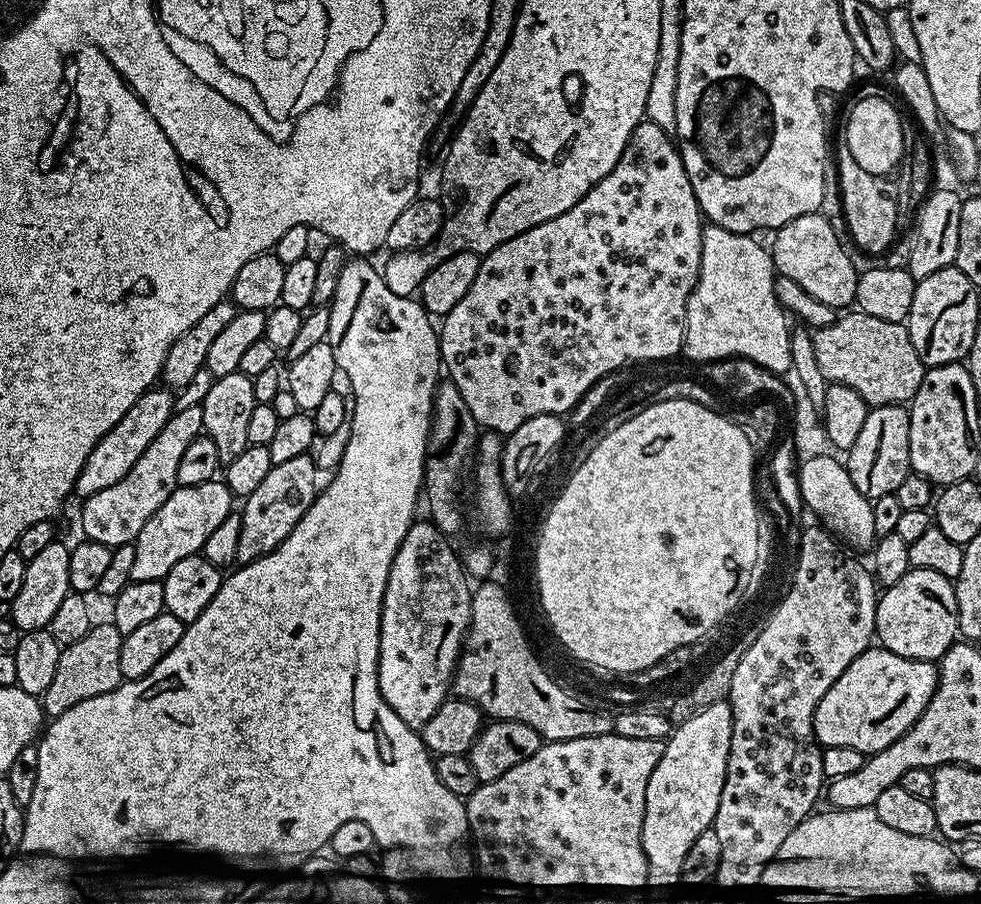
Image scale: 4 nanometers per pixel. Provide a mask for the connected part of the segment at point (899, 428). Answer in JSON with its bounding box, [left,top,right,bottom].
[846,404,912,502]

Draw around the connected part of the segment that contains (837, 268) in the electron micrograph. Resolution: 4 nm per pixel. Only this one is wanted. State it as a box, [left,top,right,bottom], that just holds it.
[770,212,858,310]

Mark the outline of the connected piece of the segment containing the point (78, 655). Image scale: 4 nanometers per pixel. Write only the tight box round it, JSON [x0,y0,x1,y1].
[41,620,124,718]

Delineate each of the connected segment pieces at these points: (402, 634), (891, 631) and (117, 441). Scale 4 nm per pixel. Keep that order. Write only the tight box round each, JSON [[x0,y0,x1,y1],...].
[[378,518,473,730],[876,568,960,661],[75,386,175,500]]

